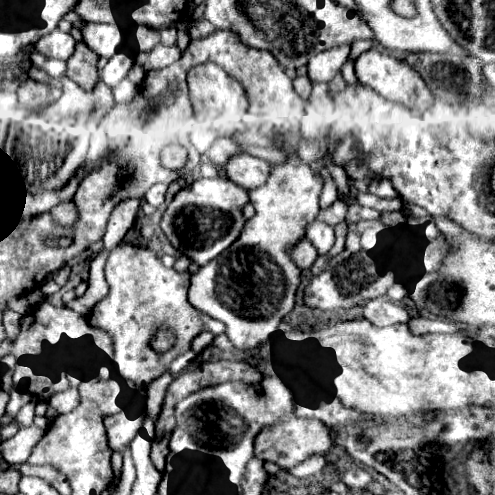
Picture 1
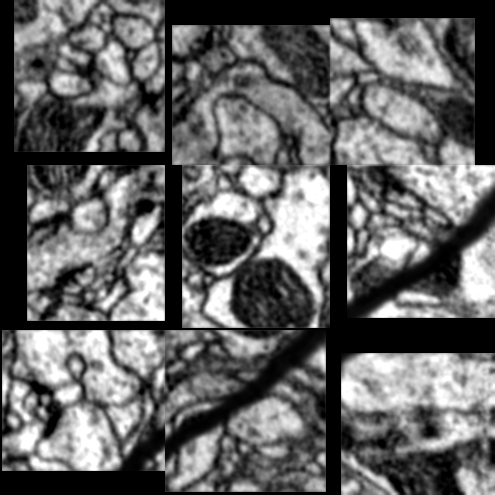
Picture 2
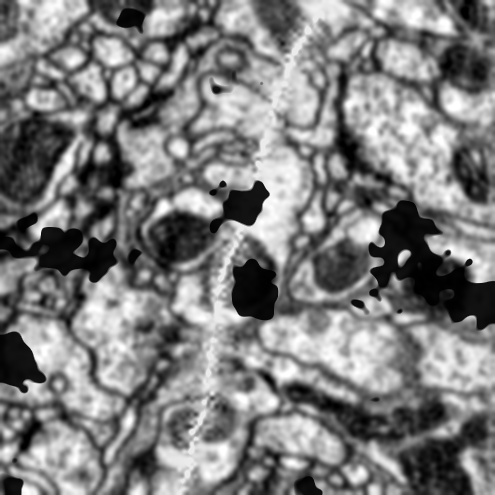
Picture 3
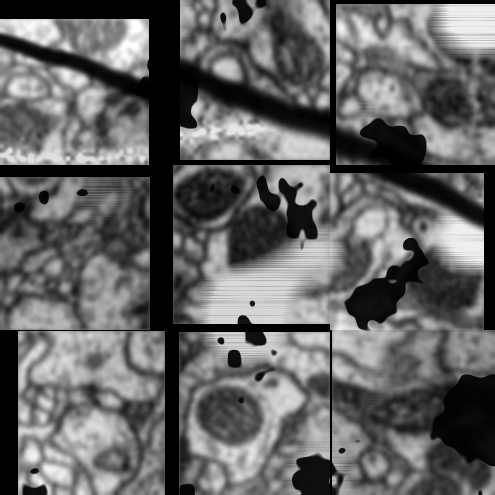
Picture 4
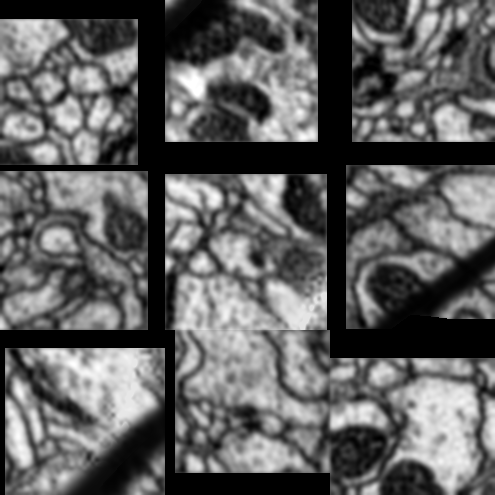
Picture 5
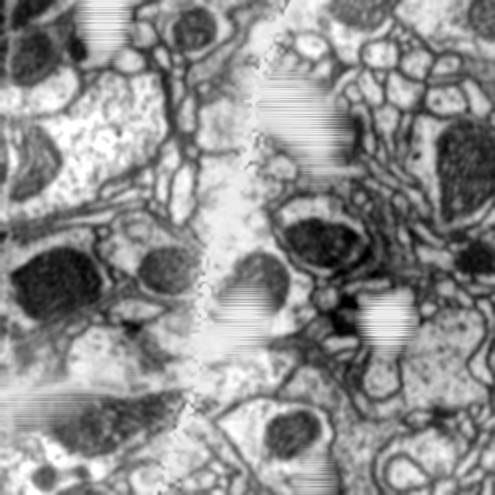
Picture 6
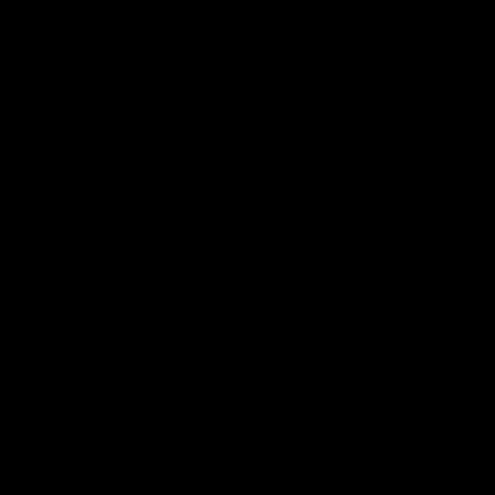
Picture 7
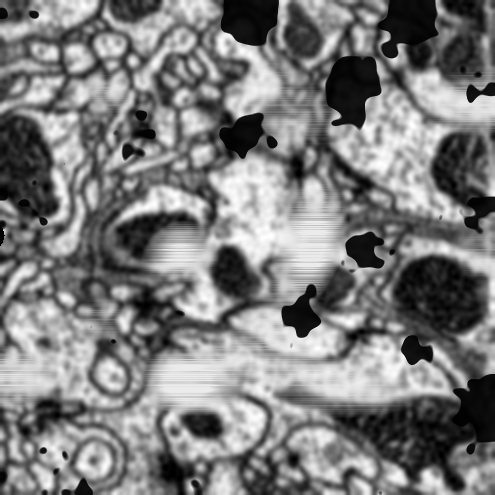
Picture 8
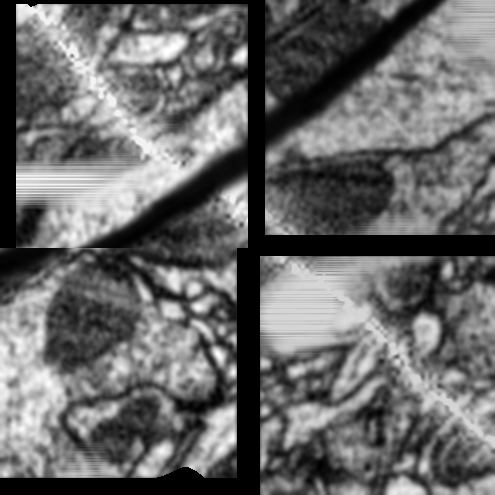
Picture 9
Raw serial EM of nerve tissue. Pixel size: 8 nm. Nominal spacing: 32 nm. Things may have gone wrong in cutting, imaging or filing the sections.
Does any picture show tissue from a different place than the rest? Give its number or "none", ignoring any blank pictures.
9

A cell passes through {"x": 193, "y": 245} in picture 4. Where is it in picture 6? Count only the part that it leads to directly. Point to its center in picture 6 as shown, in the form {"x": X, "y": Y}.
{"x": 326, "y": 300}

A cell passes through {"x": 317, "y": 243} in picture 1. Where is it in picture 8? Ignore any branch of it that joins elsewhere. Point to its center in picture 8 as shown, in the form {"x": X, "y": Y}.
{"x": 314, "y": 195}

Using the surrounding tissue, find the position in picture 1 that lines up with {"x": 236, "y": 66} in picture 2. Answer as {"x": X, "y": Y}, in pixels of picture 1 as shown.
{"x": 212, "y": 34}

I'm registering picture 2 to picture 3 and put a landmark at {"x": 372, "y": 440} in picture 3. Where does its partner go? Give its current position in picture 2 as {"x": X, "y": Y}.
{"x": 365, "y": 454}

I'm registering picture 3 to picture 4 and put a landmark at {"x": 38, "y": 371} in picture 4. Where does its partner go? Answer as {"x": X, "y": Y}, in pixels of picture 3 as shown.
{"x": 3, "y": 391}

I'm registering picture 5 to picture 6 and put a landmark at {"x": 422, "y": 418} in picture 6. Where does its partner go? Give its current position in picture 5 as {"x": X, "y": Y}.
{"x": 263, "y": 421}

